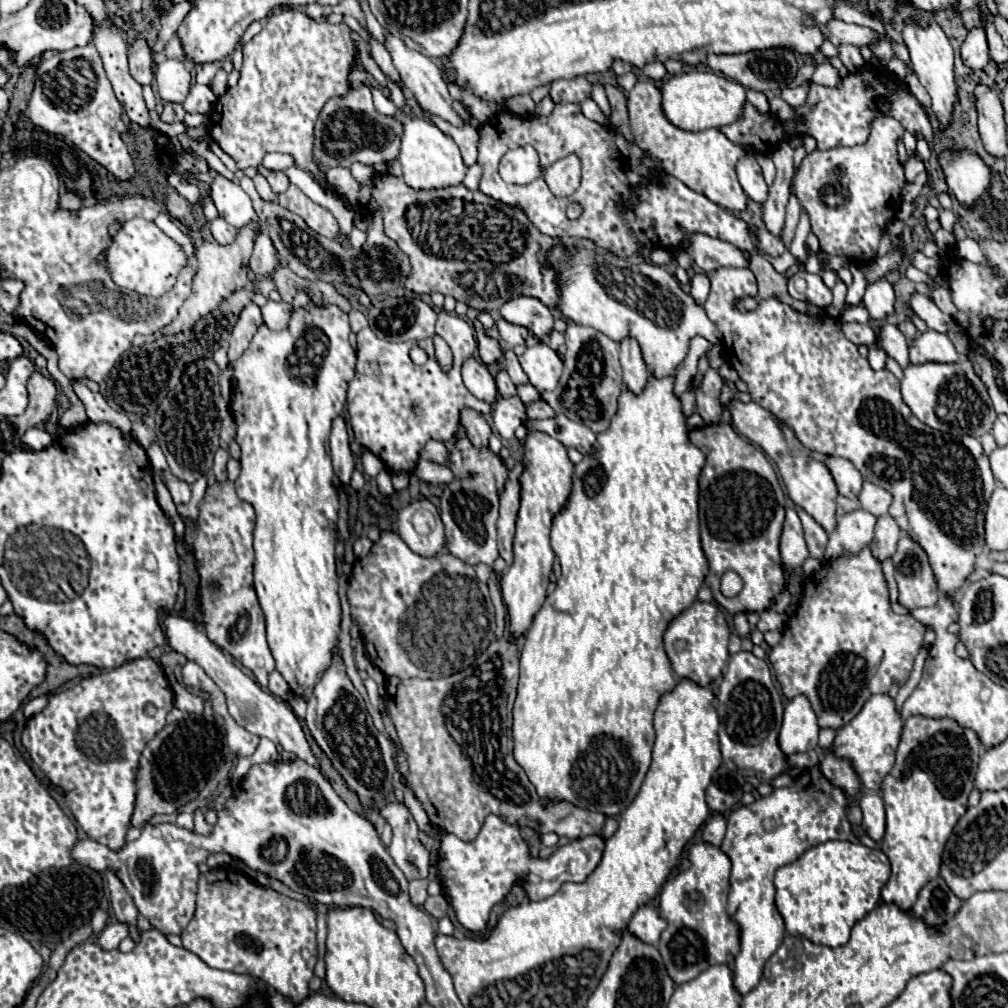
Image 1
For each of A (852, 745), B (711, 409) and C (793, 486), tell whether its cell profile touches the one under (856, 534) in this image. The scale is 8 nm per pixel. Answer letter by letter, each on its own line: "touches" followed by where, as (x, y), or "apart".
A: apart
B: apart
C: touches (835, 525)

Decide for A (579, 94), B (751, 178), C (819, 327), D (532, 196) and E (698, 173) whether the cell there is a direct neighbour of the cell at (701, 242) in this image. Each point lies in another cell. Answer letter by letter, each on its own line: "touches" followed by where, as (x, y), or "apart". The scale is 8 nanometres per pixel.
A: apart
B: apart
C: touches (728, 266)
D: touches (718, 239)
E: apart

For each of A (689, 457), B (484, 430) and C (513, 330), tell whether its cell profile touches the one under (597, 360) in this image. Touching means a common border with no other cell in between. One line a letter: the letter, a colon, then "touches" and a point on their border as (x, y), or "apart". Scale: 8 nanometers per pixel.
A: touches (614, 414)
B: apart
C: apart

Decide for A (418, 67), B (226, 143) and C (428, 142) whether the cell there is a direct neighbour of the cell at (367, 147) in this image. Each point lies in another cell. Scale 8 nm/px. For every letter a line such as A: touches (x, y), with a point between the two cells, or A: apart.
A: apart
B: touches (314, 126)
C: touches (401, 141)

